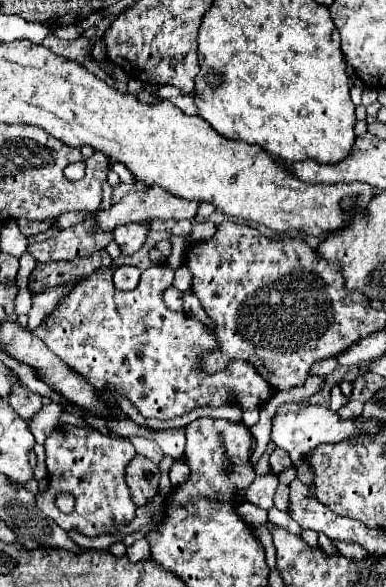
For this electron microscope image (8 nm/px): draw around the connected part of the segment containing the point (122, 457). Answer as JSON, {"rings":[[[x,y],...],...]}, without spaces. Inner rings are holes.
{"rings":[[[58,426],[48,436],[44,446],[50,486],[48,490],[36,494],[36,504],[58,526],[62,526],[66,532],[76,530],[84,536],[102,536],[118,532],[136,518],[136,506],[125,480],[126,466],[136,454],[128,438],[116,440],[92,428]],[[58,492],[70,492],[76,498],[76,506],[70,514],[62,514],[54,506]]]}

